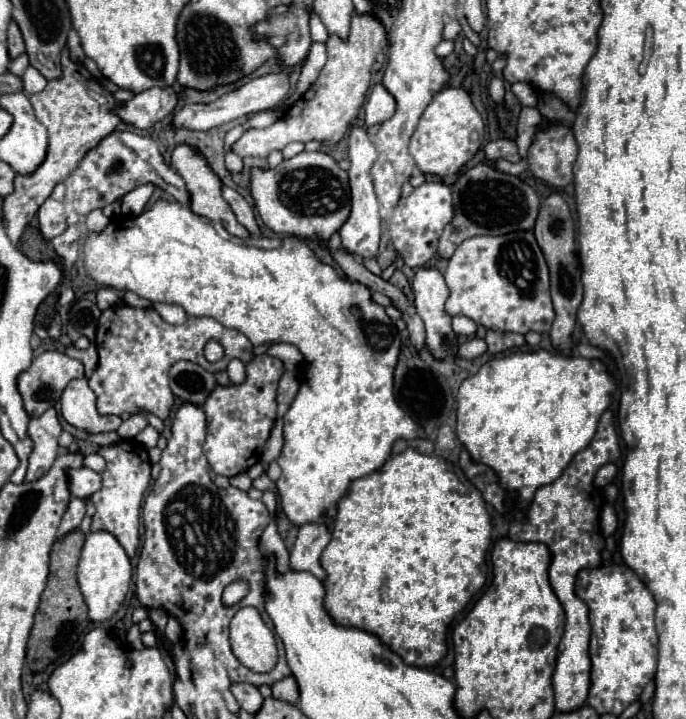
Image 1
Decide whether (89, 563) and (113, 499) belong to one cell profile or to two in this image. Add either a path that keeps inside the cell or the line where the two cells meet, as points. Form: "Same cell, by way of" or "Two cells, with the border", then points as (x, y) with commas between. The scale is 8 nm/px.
Two cells, with the border (91, 532), (107, 531), (112, 533), (122, 544), (128, 557), (133, 560)

